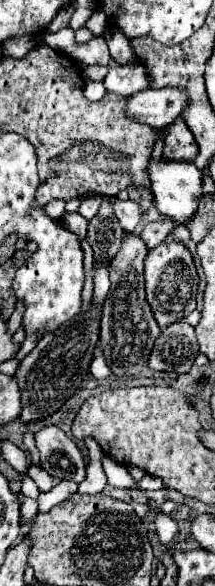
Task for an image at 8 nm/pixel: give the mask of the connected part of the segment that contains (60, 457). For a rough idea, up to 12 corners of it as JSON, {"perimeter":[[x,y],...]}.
{"perimeter":[[59,427],[35,433],[41,467],[81,483],[85,457]]}

